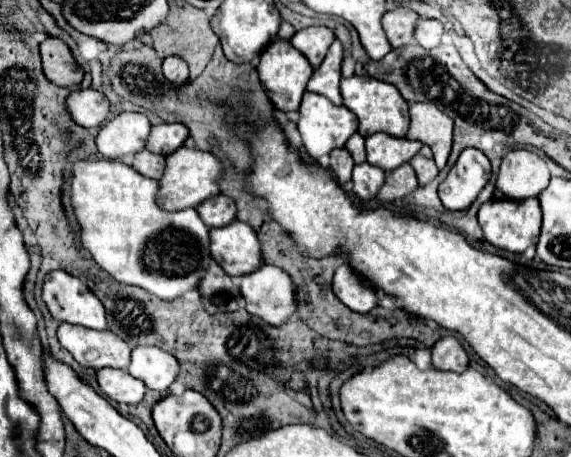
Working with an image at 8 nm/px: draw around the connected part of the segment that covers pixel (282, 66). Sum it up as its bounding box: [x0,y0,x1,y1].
[256,40,314,112]

